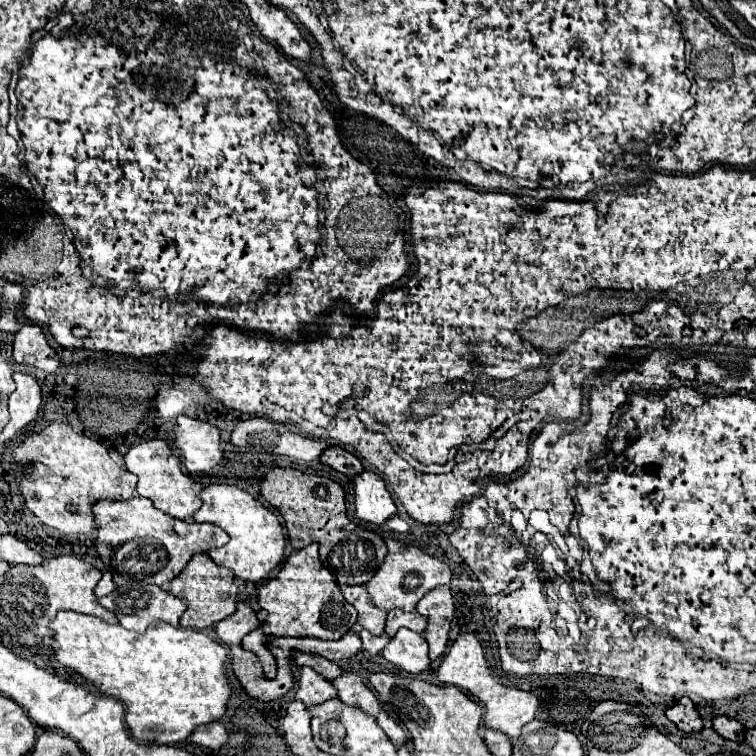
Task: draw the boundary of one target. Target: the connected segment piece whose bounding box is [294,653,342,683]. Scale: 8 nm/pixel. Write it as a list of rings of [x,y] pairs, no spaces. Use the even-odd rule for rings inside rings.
[[[296,653],[294,655],[294,665],[298,665],[298,667],[312,667],[318,675],[322,675],[326,681],[334,681],[336,677],[340,677],[340,673],[342,673],[342,669],[336,665],[336,663],[332,663],[332,661],[326,661],[326,659],[322,659],[322,657],[316,657],[316,655],[304,655],[304,653]]]

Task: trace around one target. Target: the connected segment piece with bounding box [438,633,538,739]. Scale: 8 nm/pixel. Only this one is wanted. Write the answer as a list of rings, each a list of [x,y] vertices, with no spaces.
[[[462,633],[452,643],[450,653],[444,655],[444,659],[438,667],[438,679],[442,685],[454,685],[454,687],[466,691],[468,695],[472,695],[476,701],[480,701],[484,705],[484,725],[488,729],[508,735],[510,739],[520,737],[520,729],[526,723],[530,723],[536,715],[536,709],[538,709],[536,695],[532,695],[530,691],[504,687],[498,681],[494,681],[494,677],[490,675],[490,669],[486,665],[482,645],[478,643],[478,639],[472,633]]]

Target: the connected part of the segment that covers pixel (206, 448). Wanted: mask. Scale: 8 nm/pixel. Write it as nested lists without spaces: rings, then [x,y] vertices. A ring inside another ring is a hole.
[[[178,417],[174,447],[190,475],[206,473],[222,459],[218,429],[192,417]]]

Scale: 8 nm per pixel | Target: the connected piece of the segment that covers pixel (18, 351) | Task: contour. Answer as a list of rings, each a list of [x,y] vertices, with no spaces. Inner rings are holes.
[[[24,325],[14,337],[14,361],[54,373],[60,367],[56,351],[48,345],[40,325]]]

